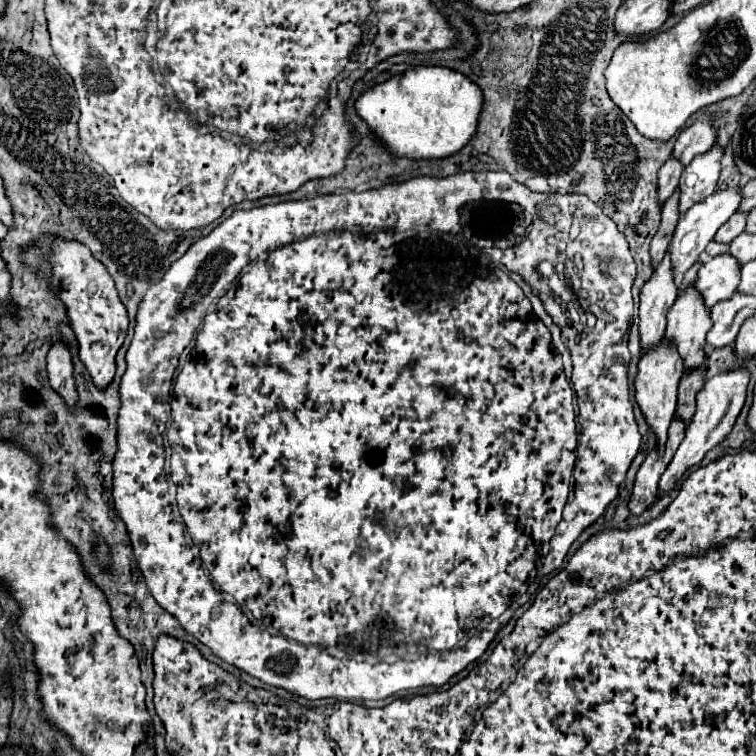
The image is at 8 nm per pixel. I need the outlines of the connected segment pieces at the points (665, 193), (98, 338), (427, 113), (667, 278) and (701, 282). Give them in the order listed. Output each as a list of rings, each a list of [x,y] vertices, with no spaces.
[[[668,158],[664,162],[664,166],[660,168],[658,172],[658,200],[664,202],[666,198],[672,196],[672,192],[676,190],[678,186],[678,180],[680,180],[680,174],[682,174],[684,166],[680,160],[676,158]]]
[[[46,236],[44,242],[46,244],[38,242],[36,246],[28,248],[24,258],[32,266],[38,266],[42,260],[52,260],[52,286],[60,284],[58,296],[68,308],[68,318],[80,348],[80,360],[84,362],[94,384],[100,390],[106,390],[116,372],[116,352],[122,346],[128,332],[128,312],[118,298],[114,280],[106,272],[106,266],[100,260],[96,260],[84,244],[78,244],[74,240],[66,242],[56,236]]]
[[[418,66],[404,76],[364,92],[356,100],[358,114],[366,120],[370,130],[386,144],[392,154],[420,158],[438,158],[458,152],[478,126],[478,112],[482,108],[480,88],[460,72],[442,66]]]
[[[670,254],[654,268],[650,280],[642,286],[640,292],[640,340],[642,348],[652,348],[658,340],[664,338],[666,330],[666,312],[676,300],[678,288],[674,284],[674,274],[670,266]]]
[[[718,254],[708,264],[702,264],[696,288],[702,292],[704,302],[712,308],[718,300],[728,300],[740,284],[740,264],[730,254]]]

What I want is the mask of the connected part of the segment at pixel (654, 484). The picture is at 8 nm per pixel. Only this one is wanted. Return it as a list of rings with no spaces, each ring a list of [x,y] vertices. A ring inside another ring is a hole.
[[[674,416],[672,424],[670,424],[670,430],[668,430],[668,442],[666,442],[664,450],[652,448],[648,452],[646,460],[642,462],[642,466],[640,466],[640,470],[636,474],[634,492],[632,492],[632,498],[630,498],[630,504],[628,504],[632,514],[642,514],[658,498],[660,476],[666,470],[666,464],[670,464],[678,444],[682,442],[684,428],[686,428],[686,424],[682,422],[682,418]]]

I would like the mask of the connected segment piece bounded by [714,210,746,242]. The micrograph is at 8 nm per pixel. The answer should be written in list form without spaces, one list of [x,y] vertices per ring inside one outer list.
[[[734,212],[730,216],[730,220],[716,232],[714,240],[716,242],[732,242],[738,234],[744,232],[744,226],[746,226],[746,212]]]

